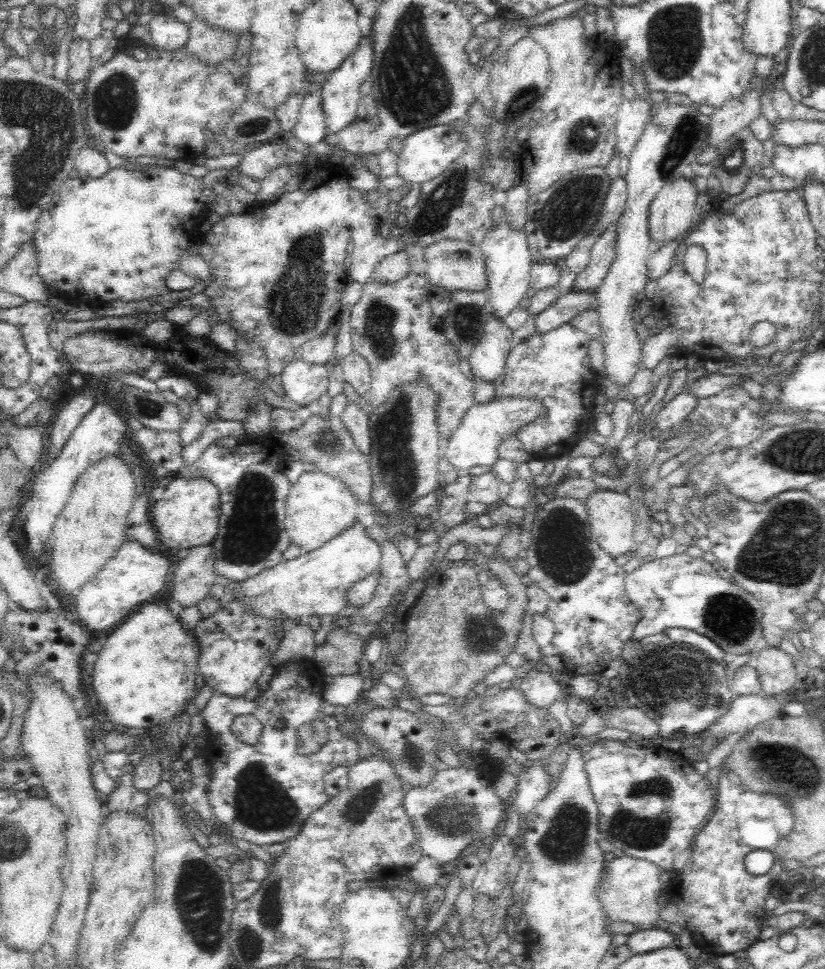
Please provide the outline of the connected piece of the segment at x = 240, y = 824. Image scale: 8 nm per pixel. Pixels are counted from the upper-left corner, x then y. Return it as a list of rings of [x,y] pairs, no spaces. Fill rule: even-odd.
[[[289,661],[275,668],[267,688],[263,688],[263,693],[254,700],[256,708],[238,712],[252,715],[261,722],[263,730],[257,744],[246,745],[224,736],[222,728],[231,730],[224,726],[226,716],[222,722],[206,727],[208,747],[204,757],[211,768],[207,797],[214,816],[234,838],[242,838],[258,846],[292,838],[300,830],[304,819],[328,802],[328,795],[324,792],[324,775],[332,768],[348,768],[359,761],[357,741],[342,736],[334,729],[334,723],[327,720],[320,710],[323,696],[320,692],[308,691],[312,682],[314,680],[306,676],[300,661]],[[320,720],[327,720],[333,728],[327,744],[316,754],[298,754],[298,728],[304,723]]]

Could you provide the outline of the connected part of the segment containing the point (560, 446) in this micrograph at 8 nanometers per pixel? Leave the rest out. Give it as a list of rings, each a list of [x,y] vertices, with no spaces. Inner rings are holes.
[[[571,322],[546,334],[536,333],[509,351],[502,374],[492,382],[495,391],[492,402],[525,398],[545,409],[544,414],[522,424],[512,434],[532,460],[546,461],[567,454],[589,432],[599,388],[599,375],[582,365],[582,358],[588,355],[589,344],[588,335]]]

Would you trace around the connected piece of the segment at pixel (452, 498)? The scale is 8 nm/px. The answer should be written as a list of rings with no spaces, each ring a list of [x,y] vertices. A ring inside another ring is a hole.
[[[466,474],[458,476],[450,485],[444,485],[438,493],[438,510],[433,527],[425,527],[419,536],[419,545],[427,545],[435,542],[438,536],[443,536],[452,526],[468,518],[466,495],[469,492],[474,475]]]

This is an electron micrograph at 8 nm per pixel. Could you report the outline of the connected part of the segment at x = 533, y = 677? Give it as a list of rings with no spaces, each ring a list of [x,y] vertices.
[[[530,670],[530,672],[526,674],[526,677],[515,682],[515,685],[526,695],[526,701],[528,701],[530,705],[543,709],[548,709],[555,701],[563,697],[566,691],[566,689],[560,686],[556,680],[552,679],[549,674],[538,672],[538,670]]]

